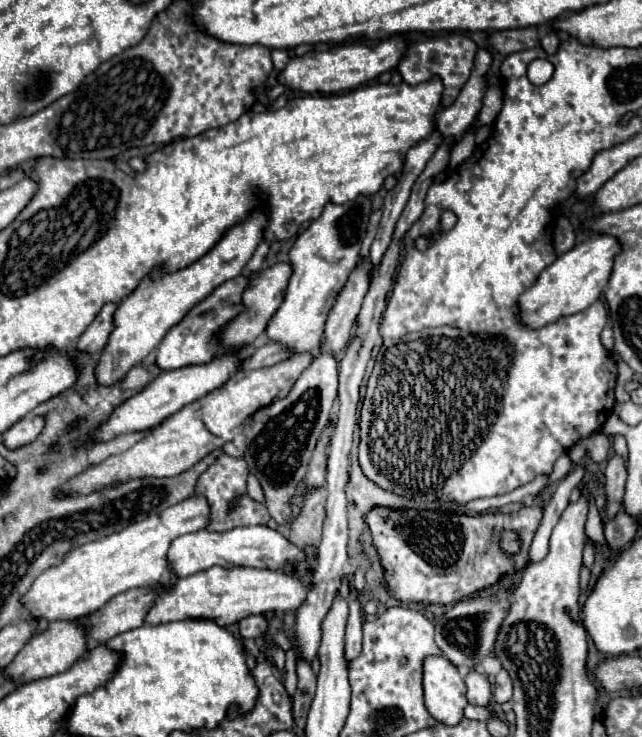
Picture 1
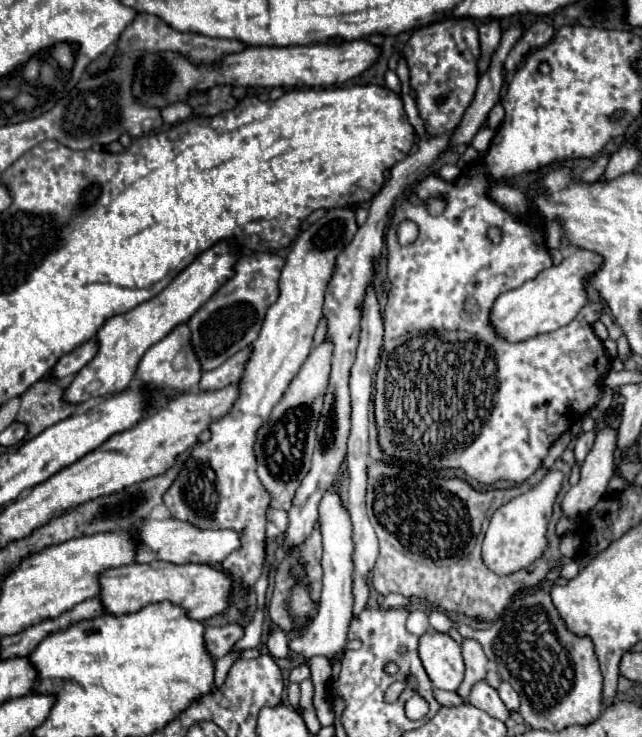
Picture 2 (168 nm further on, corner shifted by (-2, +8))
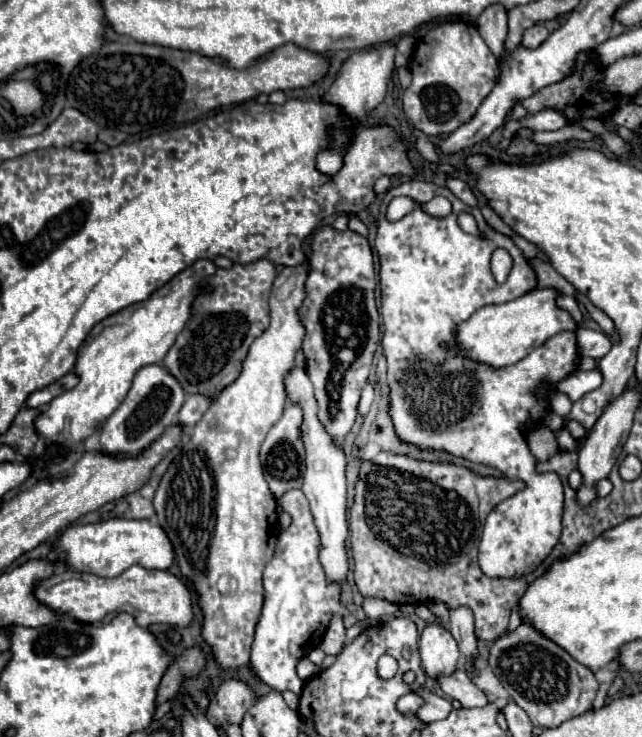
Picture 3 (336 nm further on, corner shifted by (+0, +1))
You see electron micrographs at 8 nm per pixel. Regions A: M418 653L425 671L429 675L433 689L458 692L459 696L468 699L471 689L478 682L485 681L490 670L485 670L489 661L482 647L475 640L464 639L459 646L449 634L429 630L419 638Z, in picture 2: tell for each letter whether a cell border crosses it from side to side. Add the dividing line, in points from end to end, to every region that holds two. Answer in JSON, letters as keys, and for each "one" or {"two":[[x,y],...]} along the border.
{"A":{"two":[[460,646],[465,668],[458,691]]}}

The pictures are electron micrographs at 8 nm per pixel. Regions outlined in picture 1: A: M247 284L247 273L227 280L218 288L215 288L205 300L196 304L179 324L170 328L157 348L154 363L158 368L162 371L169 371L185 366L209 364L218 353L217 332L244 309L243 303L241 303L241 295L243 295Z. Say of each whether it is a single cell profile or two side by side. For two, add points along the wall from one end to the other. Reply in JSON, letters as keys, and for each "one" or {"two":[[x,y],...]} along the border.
{"A":"one"}

